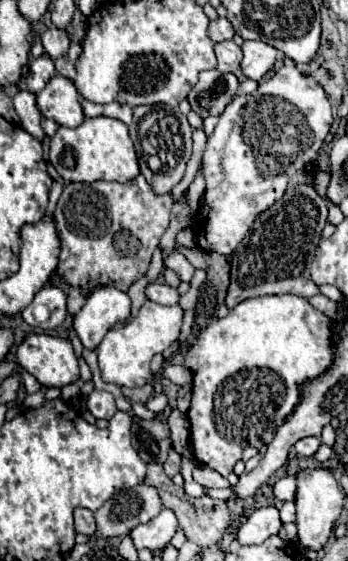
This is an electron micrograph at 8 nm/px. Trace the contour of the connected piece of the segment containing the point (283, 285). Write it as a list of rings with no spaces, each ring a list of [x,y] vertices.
[[[310,182],[290,184],[284,196],[256,218],[252,232],[234,250],[226,306],[234,308],[238,302],[258,296],[294,294],[310,298],[318,294],[318,286],[310,280],[308,264],[320,242],[326,216],[326,202],[318,196]]]

